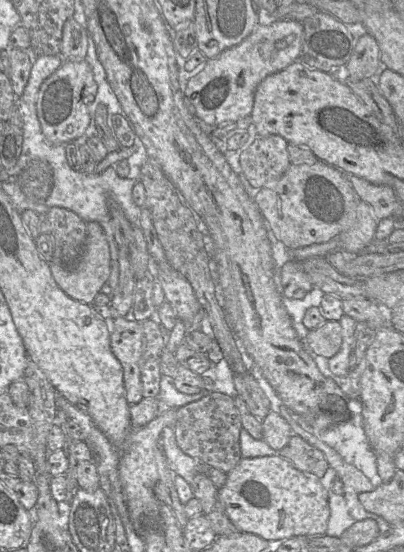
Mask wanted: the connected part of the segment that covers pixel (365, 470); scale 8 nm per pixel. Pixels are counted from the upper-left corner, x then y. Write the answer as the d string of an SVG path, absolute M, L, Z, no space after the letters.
M346 397L348 419L319 434L319 439L335 450L345 462L359 469L375 487L383 483L378 471L376 455L363 427L360 399Z

